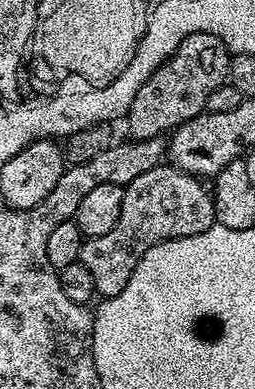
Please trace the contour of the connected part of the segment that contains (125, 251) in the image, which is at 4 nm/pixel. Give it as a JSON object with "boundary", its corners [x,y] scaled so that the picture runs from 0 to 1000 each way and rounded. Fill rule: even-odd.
{"boundary":[[[663,416],[518,458],[486,478],[486,519],[471,527],[471,560],[424,602],[325,614],[318,679],[345,684],[361,725],[376,725],[388,763],[451,761],[502,735],[549,663],[596,632],[710,607],[800,602],[843,576],[839,506],[773,452],[741,452]]]}

